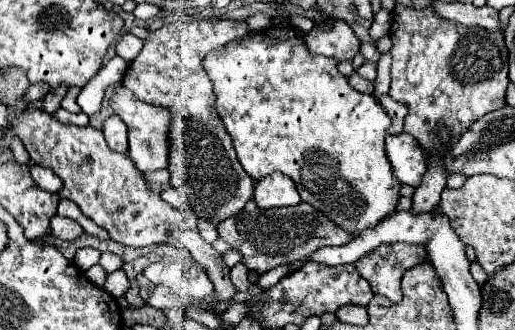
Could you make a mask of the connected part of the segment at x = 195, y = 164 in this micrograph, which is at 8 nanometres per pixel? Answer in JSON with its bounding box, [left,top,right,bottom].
[122,20,254,224]

